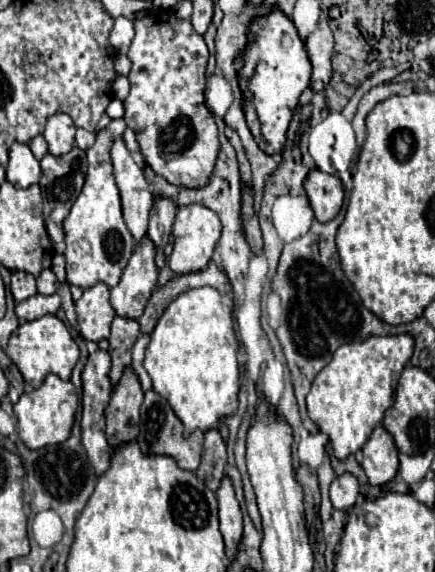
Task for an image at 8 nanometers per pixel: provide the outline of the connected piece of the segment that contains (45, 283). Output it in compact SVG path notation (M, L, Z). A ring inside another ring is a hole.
M48 268L48 270L42 270L40 278L38 278L38 294L54 294L56 292L56 286L58 286L58 280L54 276L54 272Z

